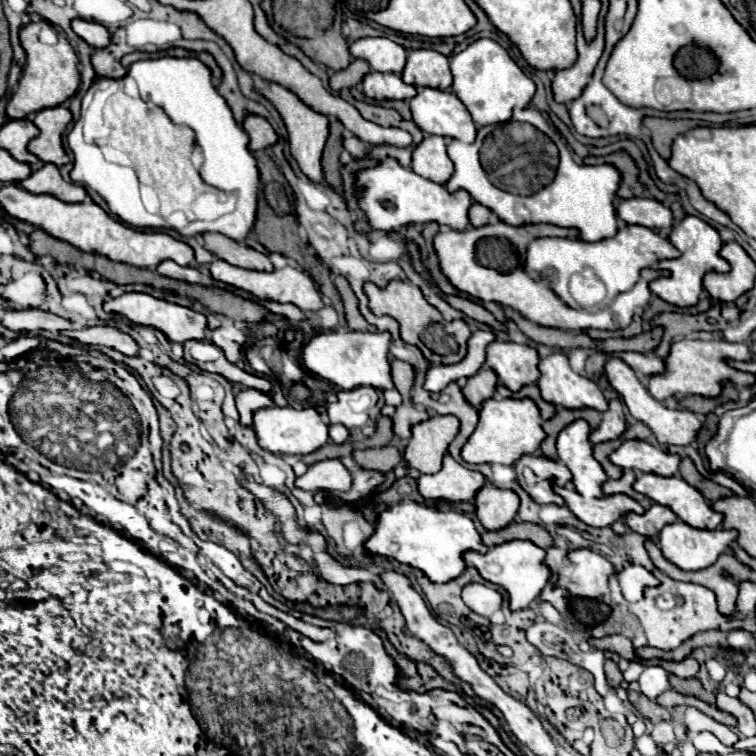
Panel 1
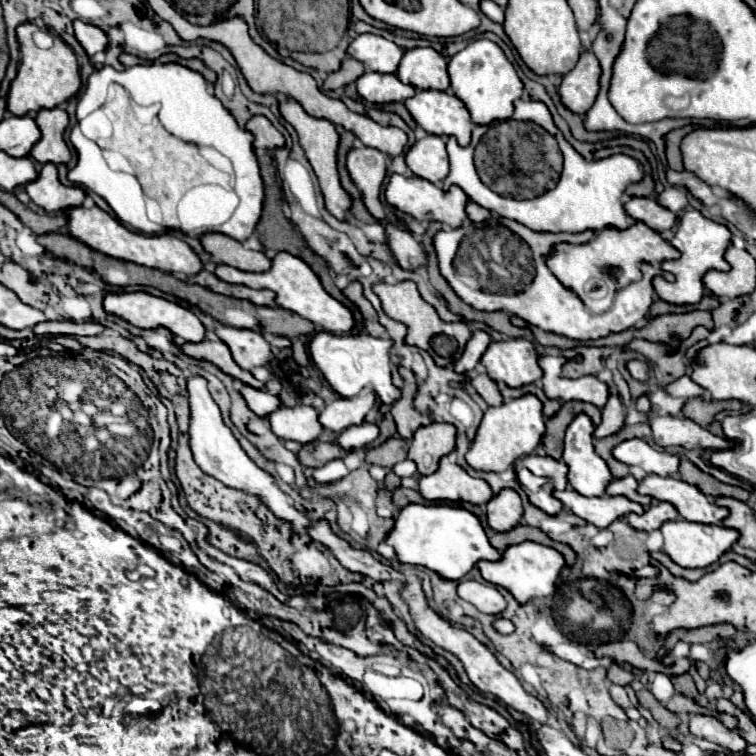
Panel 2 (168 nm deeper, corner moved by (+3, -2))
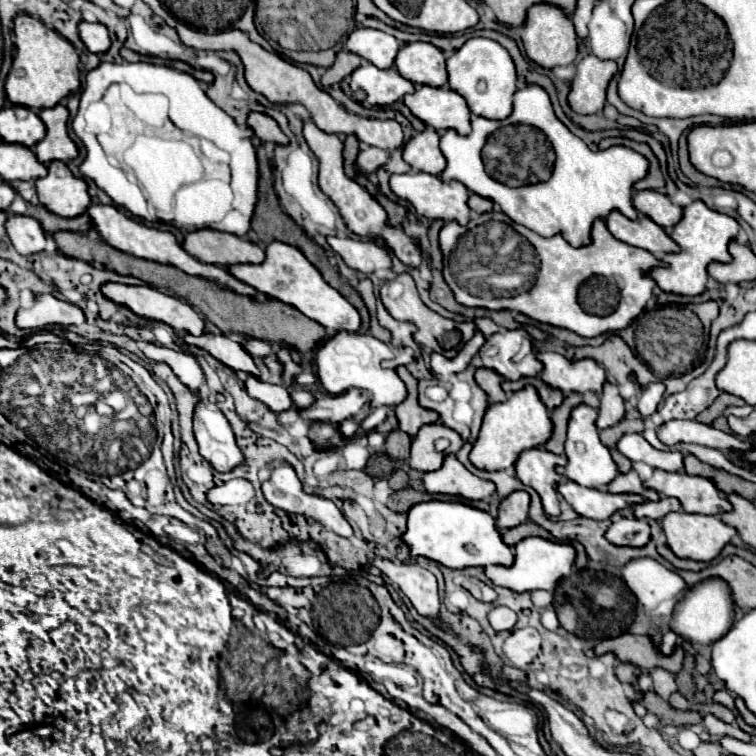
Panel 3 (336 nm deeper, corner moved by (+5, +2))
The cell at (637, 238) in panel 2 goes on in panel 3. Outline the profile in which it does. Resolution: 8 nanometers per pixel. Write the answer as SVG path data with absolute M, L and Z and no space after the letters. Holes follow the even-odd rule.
M613 210L605 222L609 226L609 232L629 246L643 248L649 252L677 252L679 250L679 246L665 234L665 230L647 216L629 220L619 210Z

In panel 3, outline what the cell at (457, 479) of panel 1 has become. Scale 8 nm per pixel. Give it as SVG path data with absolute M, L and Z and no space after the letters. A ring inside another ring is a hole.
M447 454L439 470L423 474L425 490L431 494L463 496L467 500L487 500L495 492L495 484L471 474L455 454Z

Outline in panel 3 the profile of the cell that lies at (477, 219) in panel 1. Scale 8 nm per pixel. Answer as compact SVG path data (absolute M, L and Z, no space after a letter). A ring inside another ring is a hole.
M471 194L471 196L469 196L469 208L475 210L477 214L491 212L491 210L493 210L493 200L483 198L483 196L479 196L479 194Z

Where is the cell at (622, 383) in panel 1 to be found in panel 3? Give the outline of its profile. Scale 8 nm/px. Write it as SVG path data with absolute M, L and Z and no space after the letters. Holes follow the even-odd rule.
M697 420L665 422L663 426L657 428L657 436L667 446L673 446L673 444L679 444L679 442L691 442L691 444L701 444L701 446L715 448L715 450L721 450L721 452L727 452L727 450L747 452L747 450L753 448L753 442L755 442L751 438L741 440L735 434L721 432L713 426L701 424Z

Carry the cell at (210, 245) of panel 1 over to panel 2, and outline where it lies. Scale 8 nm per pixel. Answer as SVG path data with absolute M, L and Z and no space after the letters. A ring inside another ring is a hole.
M203 234L201 244L215 264L227 264L245 272L265 272L271 268L271 260L263 252L247 250L233 238L223 238L223 234Z

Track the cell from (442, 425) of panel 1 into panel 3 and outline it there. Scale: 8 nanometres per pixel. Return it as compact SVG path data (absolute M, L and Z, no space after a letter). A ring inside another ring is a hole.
M443 424L423 426L419 430L419 434L413 438L409 464L411 464L413 470L419 470L419 472L439 470L441 464L443 464L445 454L455 454L461 446L463 446L463 438L455 430L451 430L451 428L443 426ZM437 438L449 438L451 440L451 448L447 452L437 452L435 446L433 446L433 442Z

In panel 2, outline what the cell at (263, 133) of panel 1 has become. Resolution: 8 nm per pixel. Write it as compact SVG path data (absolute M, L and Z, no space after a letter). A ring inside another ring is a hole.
M253 116L245 128L255 136L255 142L253 142L255 148L273 150L273 148L285 146L285 138L265 116Z

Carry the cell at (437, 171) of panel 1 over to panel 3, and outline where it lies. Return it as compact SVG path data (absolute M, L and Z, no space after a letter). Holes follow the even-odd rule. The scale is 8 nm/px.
M433 128L415 134L403 148L403 160L413 170L441 174L445 170L445 156L439 150L439 134Z

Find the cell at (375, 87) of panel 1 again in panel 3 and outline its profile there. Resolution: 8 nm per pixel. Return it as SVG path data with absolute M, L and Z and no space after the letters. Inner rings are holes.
M363 62L351 74L351 90L355 92L359 88L367 92L367 102L371 106L389 106L415 90L415 86L401 78L395 68L379 70L371 62Z

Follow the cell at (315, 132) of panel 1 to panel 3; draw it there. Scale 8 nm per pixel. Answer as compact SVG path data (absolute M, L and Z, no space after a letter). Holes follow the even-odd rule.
M305 122L305 128L303 128L303 136L309 144L309 148L313 150L313 154L319 158L319 186L321 190L335 202L335 206L339 208L341 212L341 218L345 220L345 224L349 226L351 232L359 234L359 236L377 236L387 242L387 246L395 252L395 256L399 260L403 260L405 264L409 264L411 268L417 268L419 266L419 258L411 260L409 254L403 252L405 244L409 244L413 238L409 238L401 226L389 226L387 222L387 212L383 210L383 206L363 188L359 186L355 180L351 180L345 170L343 170L343 142L339 136L335 134L325 134L323 130L319 130L313 122Z

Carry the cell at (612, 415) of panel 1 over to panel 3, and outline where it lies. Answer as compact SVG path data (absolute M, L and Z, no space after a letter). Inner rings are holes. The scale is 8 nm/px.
M605 382L603 392L601 392L597 428L603 430L603 428L609 428L609 426L615 426L623 416L625 416L625 406L623 406L623 398L619 396L617 384Z

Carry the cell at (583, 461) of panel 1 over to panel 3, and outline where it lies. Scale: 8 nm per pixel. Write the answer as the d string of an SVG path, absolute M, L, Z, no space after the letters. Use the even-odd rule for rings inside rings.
M579 404L573 412L571 412L571 420L569 420L569 430L567 430L567 442L565 442L565 454L567 454L567 466L557 466L556 472L565 475L569 480L585 486L585 488L597 488L603 490L617 474L617 464L613 462L609 448L599 440L599 430L595 426L597 420L597 410L587 406L587 404Z

